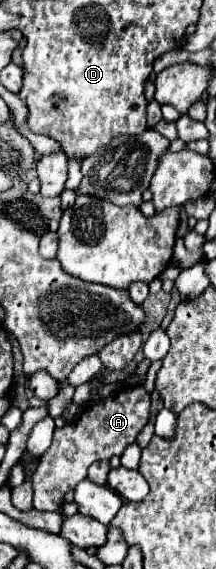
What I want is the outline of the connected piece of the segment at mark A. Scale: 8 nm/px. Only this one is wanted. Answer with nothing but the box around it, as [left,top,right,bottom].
[33,386,149,510]

